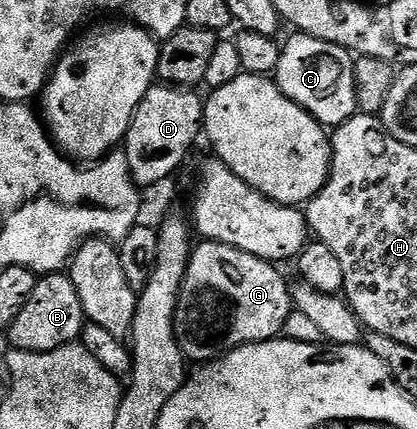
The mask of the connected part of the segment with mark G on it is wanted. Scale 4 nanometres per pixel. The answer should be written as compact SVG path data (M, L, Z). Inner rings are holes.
M201 240L193 248L174 318L176 338L189 362L215 361L231 349L283 334L294 313L293 290L276 269L273 262L220 241Z

